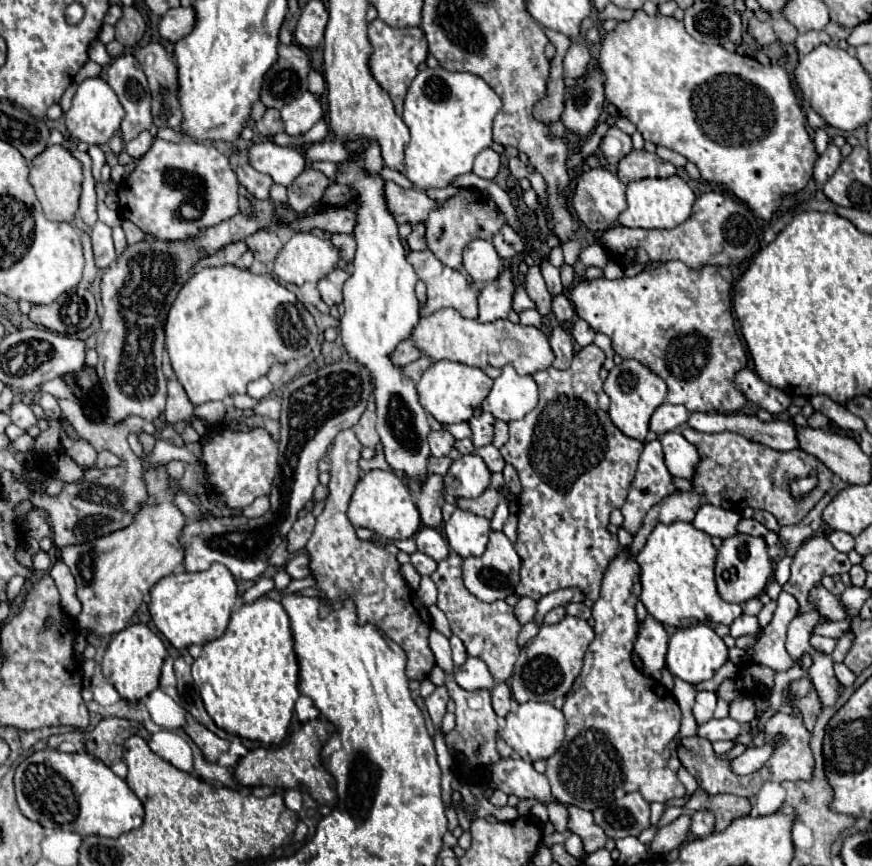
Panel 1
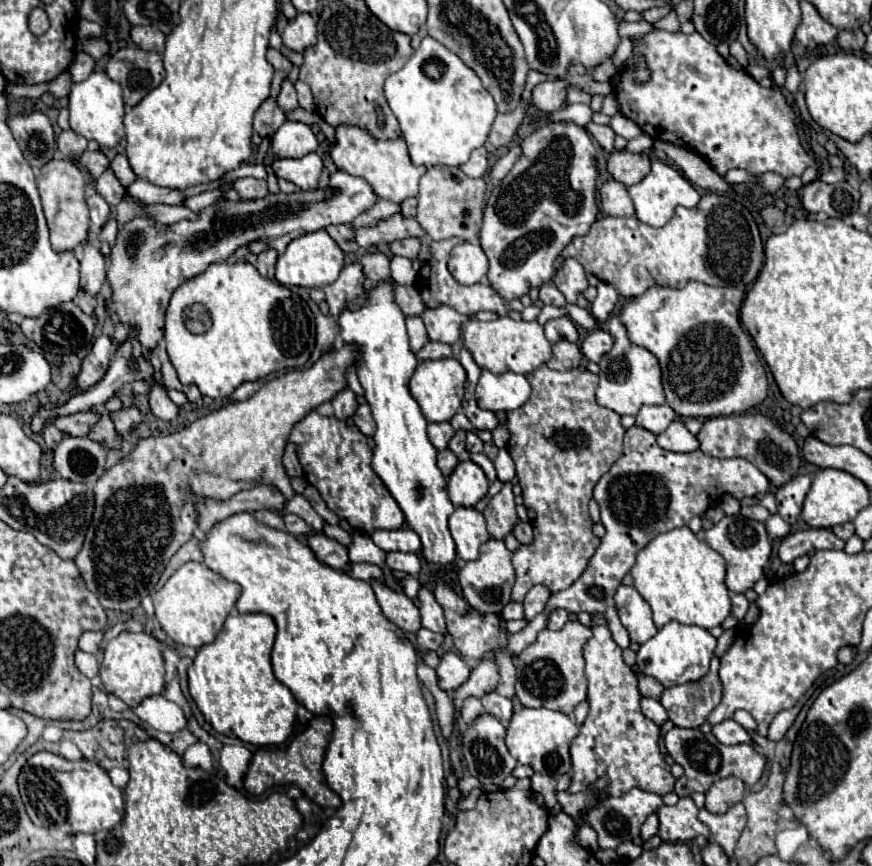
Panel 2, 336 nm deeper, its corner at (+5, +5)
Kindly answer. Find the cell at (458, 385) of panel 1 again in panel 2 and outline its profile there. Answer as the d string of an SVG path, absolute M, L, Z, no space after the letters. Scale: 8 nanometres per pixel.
M456 358L420 360L414 370L414 376L410 378L410 392L418 402L418 406L422 408L422 414L426 416L428 422L448 422L462 404L464 382L466 382L466 372Z

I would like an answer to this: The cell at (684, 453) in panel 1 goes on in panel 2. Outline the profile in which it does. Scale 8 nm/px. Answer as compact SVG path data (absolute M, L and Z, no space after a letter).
M674 420L662 434L656 436L658 446L670 452L694 452L698 450L698 440L692 436L680 420Z

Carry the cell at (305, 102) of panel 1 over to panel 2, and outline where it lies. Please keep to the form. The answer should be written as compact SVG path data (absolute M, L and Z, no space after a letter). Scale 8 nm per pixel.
M286 120L272 136L272 150L276 158L302 158L310 152L316 152L316 148L316 136L312 134L310 126L302 122Z

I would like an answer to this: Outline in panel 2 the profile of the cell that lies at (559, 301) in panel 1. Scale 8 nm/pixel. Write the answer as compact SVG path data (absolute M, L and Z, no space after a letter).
M546 282L540 286L540 300L544 304L552 304L552 306L566 306L564 294L552 282Z

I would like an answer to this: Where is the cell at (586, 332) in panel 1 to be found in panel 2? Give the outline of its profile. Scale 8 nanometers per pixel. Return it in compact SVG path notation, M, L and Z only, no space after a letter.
M592 330L590 334L588 334L588 338L580 344L580 350L582 350L582 354L588 358L588 360L592 360L592 362L600 362L600 358L612 348L612 338L610 338L610 334L606 334L604 330Z

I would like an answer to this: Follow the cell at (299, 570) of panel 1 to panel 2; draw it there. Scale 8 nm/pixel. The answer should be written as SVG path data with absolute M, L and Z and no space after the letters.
M316 528L316 530L318 530L318 538L308 538L306 542L314 550L314 554L318 556L318 560L324 562L324 564L328 564L328 566L332 566L332 568L350 572L352 562L348 558L348 548L342 546L340 542L336 542L334 538L324 536L322 528Z

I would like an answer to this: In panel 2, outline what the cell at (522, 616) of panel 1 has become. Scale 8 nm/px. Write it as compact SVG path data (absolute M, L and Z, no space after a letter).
M534 586L534 588L526 594L526 598L524 598L526 620L534 618L536 614L540 614L540 612L544 610L544 606L546 606L550 594L552 594L552 592L550 592L546 586Z

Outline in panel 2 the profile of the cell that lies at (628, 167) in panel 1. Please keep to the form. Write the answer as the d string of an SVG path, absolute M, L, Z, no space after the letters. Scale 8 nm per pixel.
M628 150L614 152L608 160L608 172L614 180L624 186L638 184L650 172L650 156L648 154L632 154Z

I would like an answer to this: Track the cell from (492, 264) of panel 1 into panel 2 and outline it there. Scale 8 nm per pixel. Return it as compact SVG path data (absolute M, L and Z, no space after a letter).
M464 242L454 246L448 260L448 270L460 284L478 284L488 272L488 258L480 244Z

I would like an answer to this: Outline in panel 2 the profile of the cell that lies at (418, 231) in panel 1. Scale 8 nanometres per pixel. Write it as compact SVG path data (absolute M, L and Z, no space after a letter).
M404 238L404 240L396 240L390 244L392 254L404 256L404 258L416 258L420 252L420 240L418 238Z

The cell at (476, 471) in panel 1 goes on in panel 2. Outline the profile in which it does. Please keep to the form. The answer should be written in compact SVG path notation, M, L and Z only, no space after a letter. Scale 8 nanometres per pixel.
M470 460L460 462L448 478L448 498L454 506L472 508L488 494L488 478L482 468Z

